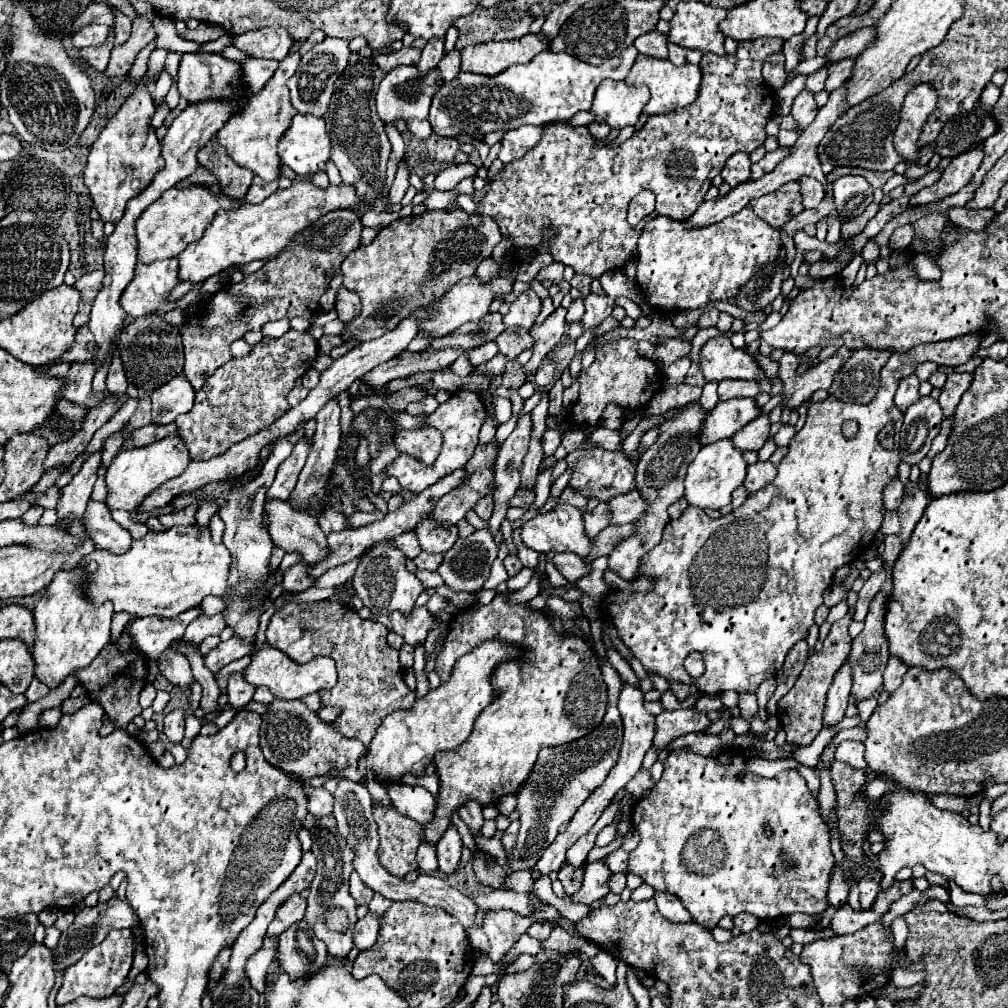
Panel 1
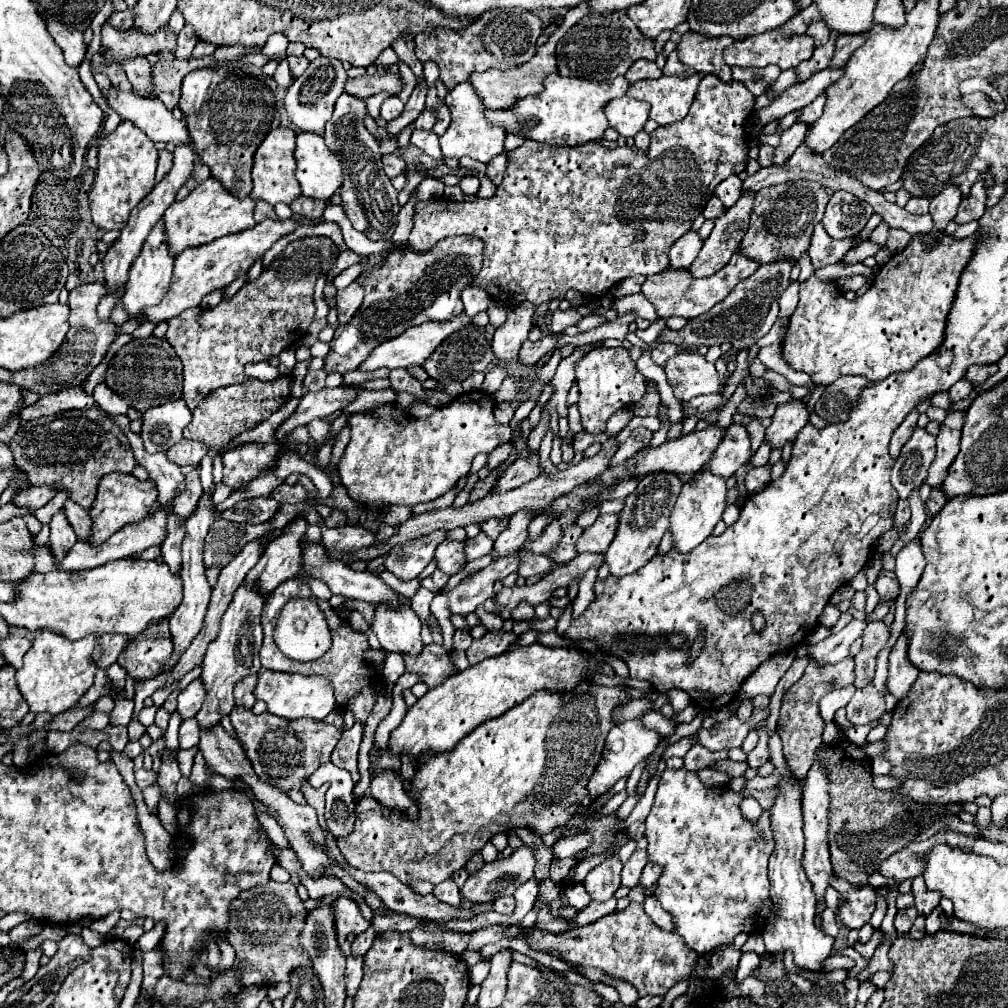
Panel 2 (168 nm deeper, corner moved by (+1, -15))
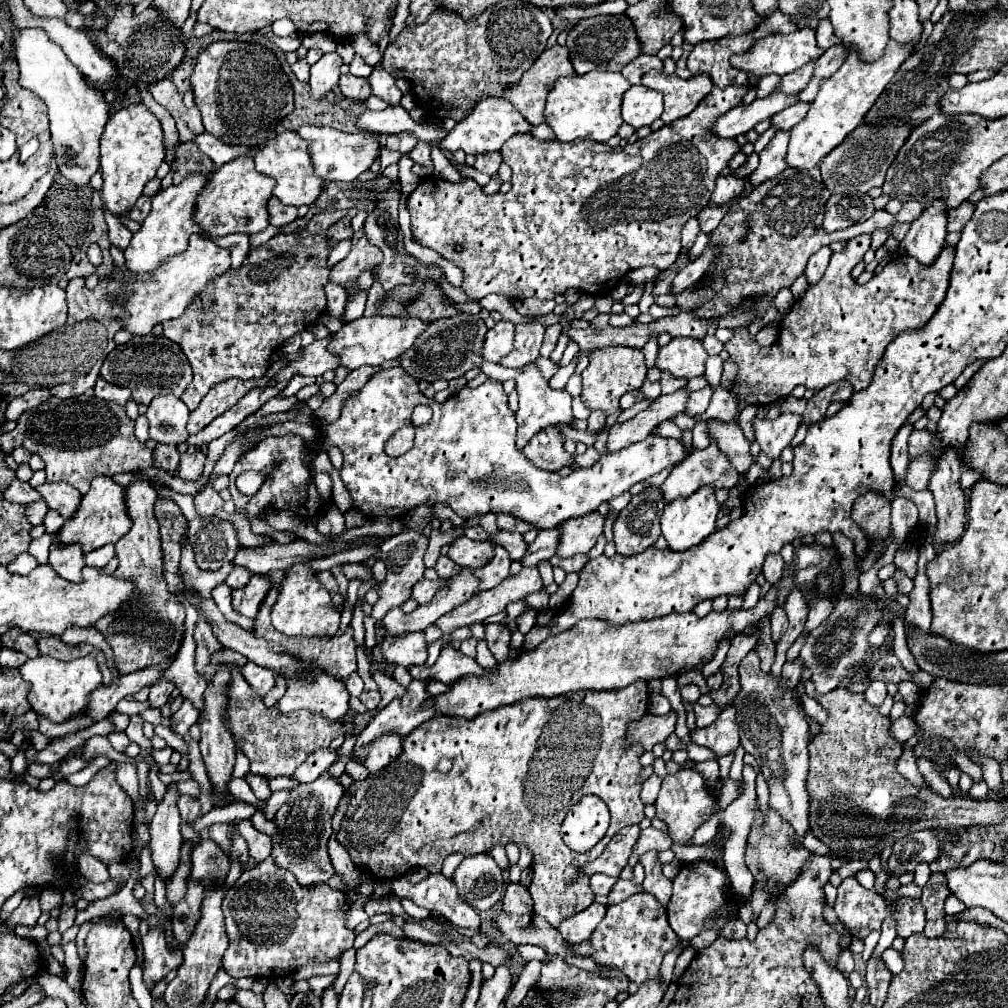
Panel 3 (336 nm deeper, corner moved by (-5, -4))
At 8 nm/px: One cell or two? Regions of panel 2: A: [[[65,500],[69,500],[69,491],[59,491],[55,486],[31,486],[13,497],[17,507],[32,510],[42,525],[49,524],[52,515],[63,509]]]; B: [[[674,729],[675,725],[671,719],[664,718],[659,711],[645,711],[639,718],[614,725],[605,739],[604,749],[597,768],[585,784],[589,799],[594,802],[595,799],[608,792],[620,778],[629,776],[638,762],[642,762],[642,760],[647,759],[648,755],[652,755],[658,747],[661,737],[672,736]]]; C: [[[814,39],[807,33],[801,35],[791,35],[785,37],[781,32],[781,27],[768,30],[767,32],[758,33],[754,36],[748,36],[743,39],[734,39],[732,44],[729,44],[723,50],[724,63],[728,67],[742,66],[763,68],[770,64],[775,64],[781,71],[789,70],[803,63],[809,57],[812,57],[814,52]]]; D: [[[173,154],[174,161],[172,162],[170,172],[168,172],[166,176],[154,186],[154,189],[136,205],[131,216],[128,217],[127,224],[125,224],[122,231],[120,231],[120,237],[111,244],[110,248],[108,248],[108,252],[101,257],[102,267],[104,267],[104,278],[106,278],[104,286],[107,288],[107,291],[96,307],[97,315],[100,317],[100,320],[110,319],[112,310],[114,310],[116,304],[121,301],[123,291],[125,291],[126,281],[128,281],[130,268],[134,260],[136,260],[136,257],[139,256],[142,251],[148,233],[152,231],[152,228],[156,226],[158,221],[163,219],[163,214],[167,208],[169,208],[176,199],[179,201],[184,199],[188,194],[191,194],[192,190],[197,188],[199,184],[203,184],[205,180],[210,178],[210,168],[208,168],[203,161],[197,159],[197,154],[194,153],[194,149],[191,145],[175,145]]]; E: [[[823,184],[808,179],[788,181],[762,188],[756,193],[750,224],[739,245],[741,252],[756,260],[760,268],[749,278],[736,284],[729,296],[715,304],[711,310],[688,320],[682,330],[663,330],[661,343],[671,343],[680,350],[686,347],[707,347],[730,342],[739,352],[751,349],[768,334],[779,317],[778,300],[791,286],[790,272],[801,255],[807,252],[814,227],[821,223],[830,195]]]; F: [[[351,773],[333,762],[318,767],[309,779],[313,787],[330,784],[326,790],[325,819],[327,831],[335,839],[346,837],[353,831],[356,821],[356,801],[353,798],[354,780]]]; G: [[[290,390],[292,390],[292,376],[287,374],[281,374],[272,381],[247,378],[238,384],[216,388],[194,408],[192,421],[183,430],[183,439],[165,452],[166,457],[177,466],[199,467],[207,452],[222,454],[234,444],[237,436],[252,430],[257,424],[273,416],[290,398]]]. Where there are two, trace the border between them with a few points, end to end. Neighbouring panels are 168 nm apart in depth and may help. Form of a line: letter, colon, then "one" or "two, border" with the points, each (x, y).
A: two, border (58, 490), (46, 503), (33, 511)
B: two, border (639, 718), (646, 728), (655, 731), (660, 737)
C: one
D: two, border (196, 158), (191, 176), (175, 194), (176, 198)
E: two, border (795, 261), (790, 256), (784, 256), (760, 265)
F: one
G: two, border (183, 439), (198, 441), (207, 451)

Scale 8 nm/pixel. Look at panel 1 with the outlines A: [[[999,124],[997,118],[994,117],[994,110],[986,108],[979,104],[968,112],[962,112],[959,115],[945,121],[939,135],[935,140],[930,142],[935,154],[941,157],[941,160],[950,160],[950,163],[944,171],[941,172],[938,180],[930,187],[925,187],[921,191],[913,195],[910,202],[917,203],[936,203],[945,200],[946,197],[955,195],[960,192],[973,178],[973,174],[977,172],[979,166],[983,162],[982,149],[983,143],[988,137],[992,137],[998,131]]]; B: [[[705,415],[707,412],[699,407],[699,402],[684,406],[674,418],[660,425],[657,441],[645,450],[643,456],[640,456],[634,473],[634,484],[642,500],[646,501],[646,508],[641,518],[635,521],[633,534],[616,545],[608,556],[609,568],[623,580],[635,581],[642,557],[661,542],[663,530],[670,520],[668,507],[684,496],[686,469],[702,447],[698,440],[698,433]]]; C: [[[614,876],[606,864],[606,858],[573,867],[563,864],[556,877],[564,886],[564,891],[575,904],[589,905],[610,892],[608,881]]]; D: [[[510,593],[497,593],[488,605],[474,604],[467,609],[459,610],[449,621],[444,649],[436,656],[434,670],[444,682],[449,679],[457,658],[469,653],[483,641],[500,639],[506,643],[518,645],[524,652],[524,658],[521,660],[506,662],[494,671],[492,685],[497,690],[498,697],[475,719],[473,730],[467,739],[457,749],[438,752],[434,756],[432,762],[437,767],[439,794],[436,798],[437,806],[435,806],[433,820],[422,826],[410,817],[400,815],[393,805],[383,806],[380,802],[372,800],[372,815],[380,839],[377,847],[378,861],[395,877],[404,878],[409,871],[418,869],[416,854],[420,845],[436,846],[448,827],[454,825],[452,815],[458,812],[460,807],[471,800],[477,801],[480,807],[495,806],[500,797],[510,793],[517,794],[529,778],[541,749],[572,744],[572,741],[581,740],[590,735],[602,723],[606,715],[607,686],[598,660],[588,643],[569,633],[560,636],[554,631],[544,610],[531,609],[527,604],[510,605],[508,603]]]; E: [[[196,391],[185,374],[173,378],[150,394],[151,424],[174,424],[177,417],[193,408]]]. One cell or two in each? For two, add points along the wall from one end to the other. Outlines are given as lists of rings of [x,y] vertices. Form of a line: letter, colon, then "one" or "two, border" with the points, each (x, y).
A: two, border (982, 144), (962, 152), (950, 160)
B: one
C: two, border (584, 866), (580, 889), (570, 897)
D: one
E: one

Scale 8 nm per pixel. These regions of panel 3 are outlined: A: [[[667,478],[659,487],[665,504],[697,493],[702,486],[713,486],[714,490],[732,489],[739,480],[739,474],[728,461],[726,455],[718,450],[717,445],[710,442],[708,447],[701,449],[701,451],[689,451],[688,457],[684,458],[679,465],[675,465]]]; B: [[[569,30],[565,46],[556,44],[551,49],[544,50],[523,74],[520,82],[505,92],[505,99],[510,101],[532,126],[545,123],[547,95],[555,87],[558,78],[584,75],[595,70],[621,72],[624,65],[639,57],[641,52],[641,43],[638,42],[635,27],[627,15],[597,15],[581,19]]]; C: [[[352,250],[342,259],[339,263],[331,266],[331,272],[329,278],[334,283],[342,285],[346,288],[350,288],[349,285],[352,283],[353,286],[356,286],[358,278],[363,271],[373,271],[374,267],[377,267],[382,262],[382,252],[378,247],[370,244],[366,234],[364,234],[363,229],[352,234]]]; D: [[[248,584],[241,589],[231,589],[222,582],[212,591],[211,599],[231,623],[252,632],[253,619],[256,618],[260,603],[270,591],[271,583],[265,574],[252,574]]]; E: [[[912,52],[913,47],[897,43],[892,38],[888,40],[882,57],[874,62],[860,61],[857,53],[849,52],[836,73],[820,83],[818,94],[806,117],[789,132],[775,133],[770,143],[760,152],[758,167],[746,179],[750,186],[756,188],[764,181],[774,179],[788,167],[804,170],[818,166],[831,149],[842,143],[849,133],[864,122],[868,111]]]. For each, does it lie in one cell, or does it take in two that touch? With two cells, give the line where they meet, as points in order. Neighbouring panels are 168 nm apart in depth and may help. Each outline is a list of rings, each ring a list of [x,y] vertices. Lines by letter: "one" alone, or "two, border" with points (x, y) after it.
A: one
B: two, border (564, 46), (567, 48), (568, 58), (575, 74)
C: one
D: two, border (233, 590), (230, 594), (231, 605), (238, 612), (252, 620)
E: two, border (789, 132), (784, 157), (785, 163), (788, 166)

